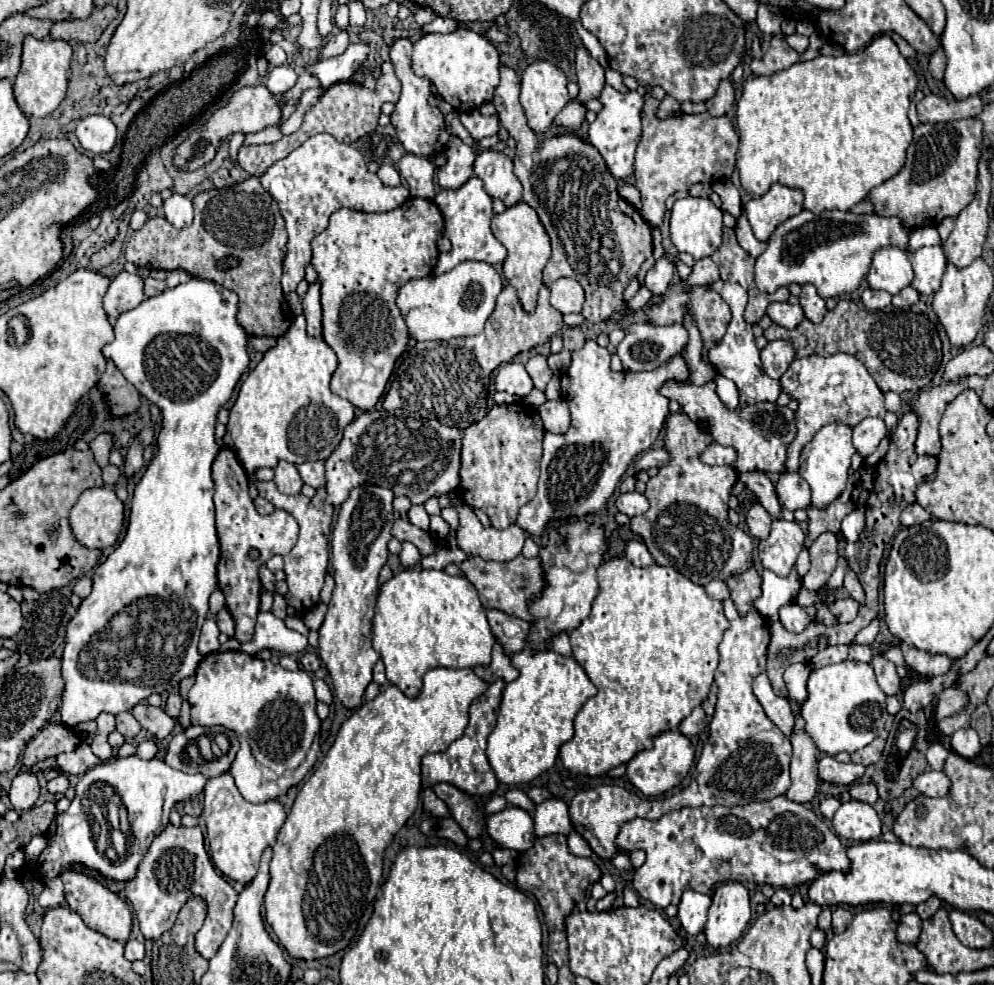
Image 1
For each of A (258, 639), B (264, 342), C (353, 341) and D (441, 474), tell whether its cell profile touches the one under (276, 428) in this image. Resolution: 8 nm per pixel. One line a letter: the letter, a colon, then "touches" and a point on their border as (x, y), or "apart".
A: apart
B: touches (271, 347)
C: touches (333, 373)
D: touches (342, 437)

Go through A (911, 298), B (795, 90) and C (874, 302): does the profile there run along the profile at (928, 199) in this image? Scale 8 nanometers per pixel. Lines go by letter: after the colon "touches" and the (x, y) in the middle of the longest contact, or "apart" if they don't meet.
A: apart
B: touches (898, 171)
C: apart

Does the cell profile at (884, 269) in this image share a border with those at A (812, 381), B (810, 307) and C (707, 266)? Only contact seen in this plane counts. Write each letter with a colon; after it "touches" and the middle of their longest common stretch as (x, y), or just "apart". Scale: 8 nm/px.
A: apart
B: apart
C: apart

